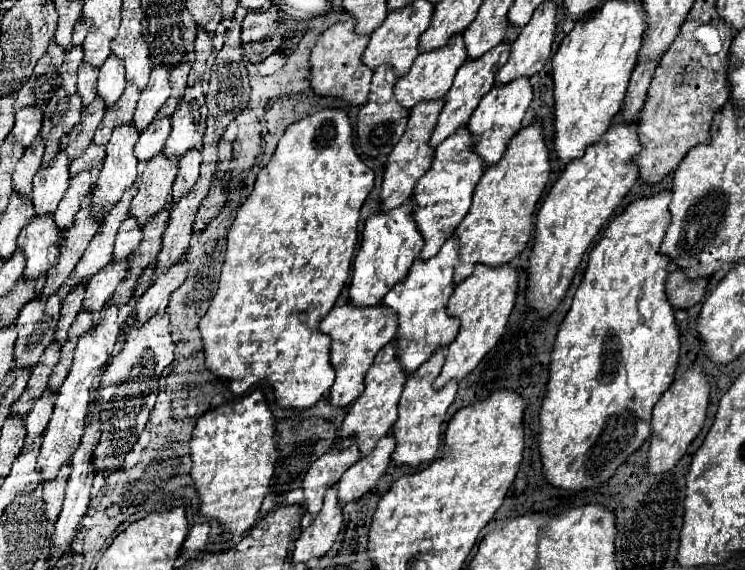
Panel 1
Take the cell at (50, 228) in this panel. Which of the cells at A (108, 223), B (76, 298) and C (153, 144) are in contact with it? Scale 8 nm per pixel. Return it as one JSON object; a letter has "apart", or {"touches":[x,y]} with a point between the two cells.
{"A":"apart","B":"apart","C":"apart"}

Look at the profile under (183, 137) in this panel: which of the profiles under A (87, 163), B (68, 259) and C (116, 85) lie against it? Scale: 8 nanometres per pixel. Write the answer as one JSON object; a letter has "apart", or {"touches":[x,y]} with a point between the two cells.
{"A":"apart","B":"apart","C":"apart"}

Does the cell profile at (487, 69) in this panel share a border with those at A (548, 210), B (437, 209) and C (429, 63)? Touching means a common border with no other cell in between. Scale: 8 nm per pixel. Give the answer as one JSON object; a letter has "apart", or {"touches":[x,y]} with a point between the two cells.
{"A":"apart","B":{"touches":[451,134]},"C":{"touches":[455,76]}}

